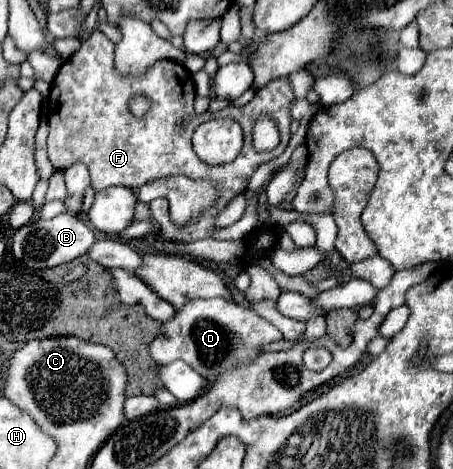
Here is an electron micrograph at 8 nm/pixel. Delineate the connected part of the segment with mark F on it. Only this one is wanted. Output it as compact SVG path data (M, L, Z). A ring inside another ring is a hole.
M95 30L81 48L59 68L53 90L49 94L51 114L49 114L49 138L47 138L47 152L53 168L63 170L75 162L83 162L89 168L91 184L95 192L103 192L109 186L131 186L139 188L143 184L183 174L189 178L203 178L213 180L221 188L221 198L227 204L243 194L247 189L248 180L262 163L281 155L287 148L291 132L289 126L293 118L289 106L295 102L293 86L289 78L277 78L257 90L255 98L247 106L227 106L219 112L195 114L195 84L193 74L183 66L175 64L175 60L163 60L145 74L145 78L137 78L129 82L129 78L115 76L113 64L113 46L111 40L101 32ZM133 96L145 96L149 100L149 110L143 116L135 116L129 110L129 102ZM253 114L273 114L277 124L281 126L281 146L273 150L273 154L257 154L251 148L251 122ZM213 116L229 116L237 120L243 128L243 150L235 162L225 166L209 166L197 158L191 148L191 134L193 130ZM187 118L187 124L177 130L175 122ZM197 122L197 124L195 124Z

